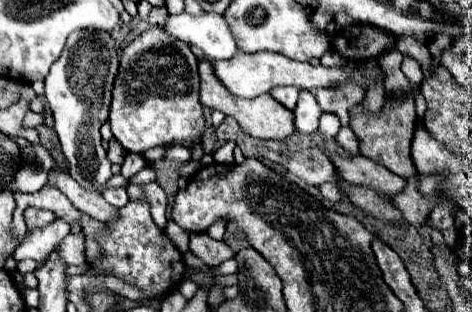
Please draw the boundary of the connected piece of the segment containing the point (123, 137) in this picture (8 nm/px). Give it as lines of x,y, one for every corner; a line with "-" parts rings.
149,28
123,48
109,114
111,132
127,152
137,154
175,140
197,142
205,130
197,92
197,58
191,48
187,44
177,44
177,40
169,40
161,28

